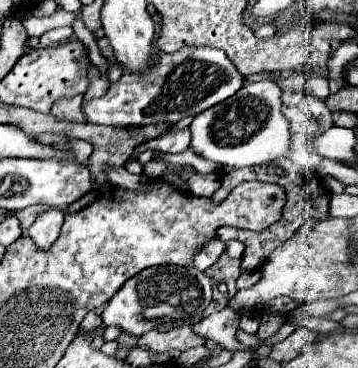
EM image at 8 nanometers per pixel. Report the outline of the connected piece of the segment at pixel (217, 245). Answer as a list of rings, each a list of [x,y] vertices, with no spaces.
[[[213,237],[213,239],[209,239],[205,245],[201,245],[201,249],[197,249],[195,251],[195,255],[193,255],[193,265],[197,267],[197,269],[207,269],[207,267],[211,267],[215,261],[217,261],[217,257],[221,255],[225,251],[225,243],[221,241],[221,239],[217,239],[217,237]]]

